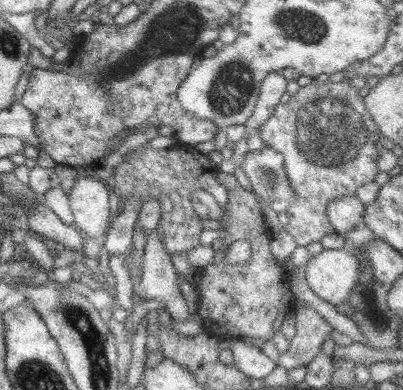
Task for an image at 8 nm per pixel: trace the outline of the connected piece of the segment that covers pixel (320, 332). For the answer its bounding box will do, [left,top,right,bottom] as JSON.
[274,305,331,370]

